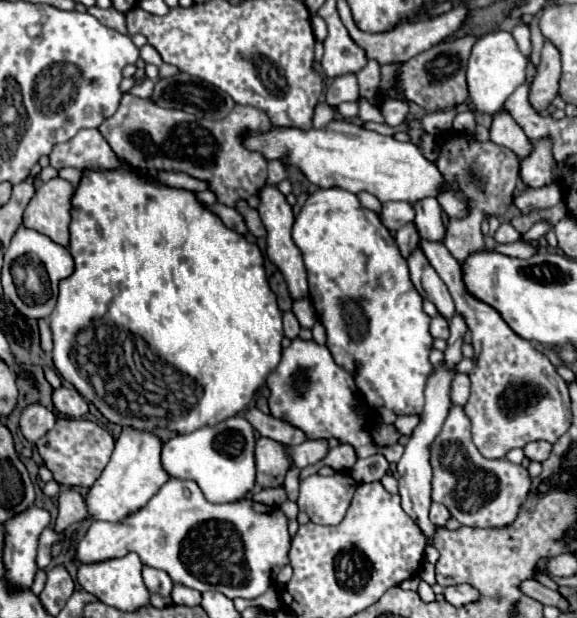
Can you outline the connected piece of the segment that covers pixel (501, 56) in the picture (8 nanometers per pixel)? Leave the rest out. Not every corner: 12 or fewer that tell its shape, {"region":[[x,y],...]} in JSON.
{"region":[[509,32],[477,40],[469,102],[497,114],[525,80],[527,58]]}

